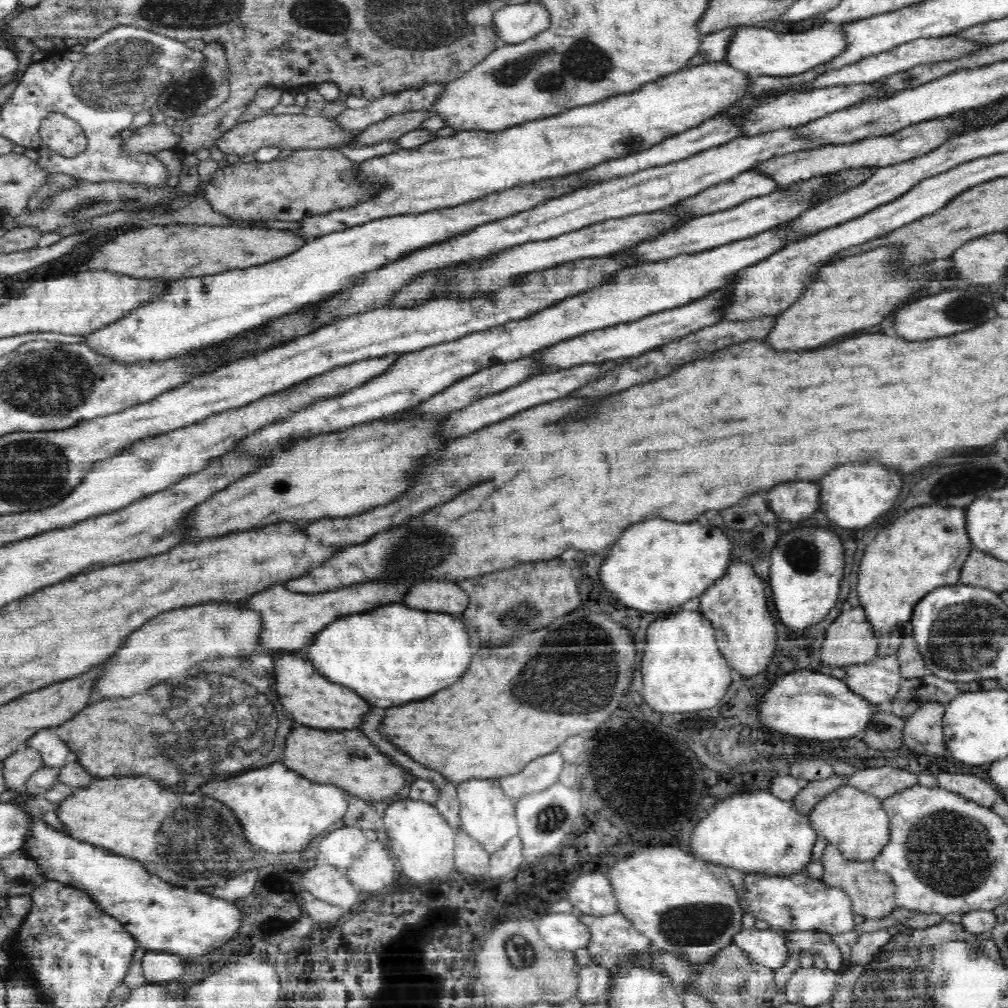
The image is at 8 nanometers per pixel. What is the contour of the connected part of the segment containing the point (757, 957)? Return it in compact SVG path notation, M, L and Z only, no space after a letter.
M743 928L733 938L733 943L759 965L775 970L787 961L785 937L774 929Z

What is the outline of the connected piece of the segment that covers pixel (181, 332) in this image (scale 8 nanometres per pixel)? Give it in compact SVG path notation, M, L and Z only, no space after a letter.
M581 171L528 181L466 203L413 215L380 217L352 228L340 229L308 240L292 255L260 267L178 279L170 284L164 296L142 304L108 327L84 335L82 343L100 352L100 355L124 363L181 355L194 347L224 341L310 302L318 302L328 295L350 289L363 275L420 252L420 248L434 247L482 224L520 215L520 212L530 211L548 203L548 200L560 199L586 187Z

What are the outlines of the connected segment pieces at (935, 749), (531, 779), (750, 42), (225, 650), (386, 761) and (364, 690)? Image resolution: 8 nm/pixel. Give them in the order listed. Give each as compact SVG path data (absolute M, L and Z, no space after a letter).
M930 702L906 719L904 744L908 748L922 755L946 754L942 722L945 706Z
M559 750L532 760L518 774L498 779L504 793L516 802L521 796L531 792L546 790L558 782L565 761Z
M830 22L804 32L774 32L770 26L740 28L730 38L724 61L733 68L743 70L751 78L760 76L786 77L804 74L840 56L846 48L846 37L837 24Z
M218 601L182 607L180 610L164 612L155 616L144 627L140 627L126 640L123 648L110 656L102 663L103 671L100 672L98 686L104 682L104 688L100 688L100 696L96 700L104 700L108 696L124 696L124 692L142 692L144 688L158 684L161 680L174 678L192 668L196 661L206 660L211 656L241 657L252 655L260 646L260 634L262 634L262 615L248 607L238 607L238 602L222 604Z
M300 726L292 730L286 740L284 766L298 772L306 780L318 784L336 784L348 794L367 801L381 801L396 794L404 786L404 770L394 766L388 756L380 754L376 746L360 730L318 730Z
M400 604L384 605L374 610L356 615L344 615L343 618L334 620L314 636L314 644L302 648L300 653L312 660L316 670L324 672L328 680L336 680L338 684L354 688L372 706L388 708L388 706L430 696L464 676L474 654L470 648L465 624L462 624L460 618L457 615L428 612L428 610L424 612L410 610L408 606L400 606Z

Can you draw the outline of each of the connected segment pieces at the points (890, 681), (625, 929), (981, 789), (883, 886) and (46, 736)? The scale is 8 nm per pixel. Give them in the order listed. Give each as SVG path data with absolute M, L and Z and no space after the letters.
M897 655L852 665L846 670L846 686L870 704L893 701L902 679Z
M620 912L604 916L578 913L578 919L589 929L588 952L593 963L612 969L630 963L640 952L651 947L651 940L636 931L632 922Z
M942 772L942 774L938 774L938 787L946 788L949 792L956 793L983 807L992 806L1000 798L1000 794L996 792L999 790L998 788L994 788L992 784L980 780L978 776L972 776L972 774Z
M828 844L821 856L824 874L821 878L828 886L843 890L850 901L854 915L862 915L866 919L880 919L892 915L893 910L899 908L896 905L895 886L888 874L876 872L872 860L858 862L848 860L832 844Z
M55 727L36 732L36 735L25 742L24 747L40 752L45 767L64 767L66 758L70 753L68 748L66 748L66 744L58 738Z

